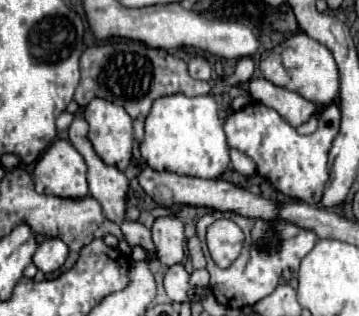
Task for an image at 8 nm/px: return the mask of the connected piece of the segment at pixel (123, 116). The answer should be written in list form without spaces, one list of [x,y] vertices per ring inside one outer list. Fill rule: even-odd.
[[[92,99],[84,107],[84,119],[90,125],[88,139],[98,157],[106,165],[126,169],[132,159],[132,119],[126,109],[106,99]]]

